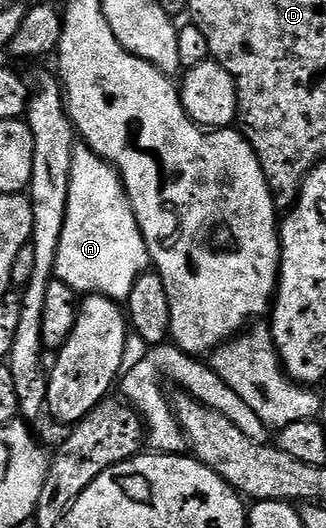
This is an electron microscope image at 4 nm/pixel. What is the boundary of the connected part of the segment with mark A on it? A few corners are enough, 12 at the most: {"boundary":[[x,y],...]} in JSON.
{"boundary":[[76,148],[54,276],[125,303],[151,256],[114,165]]}

